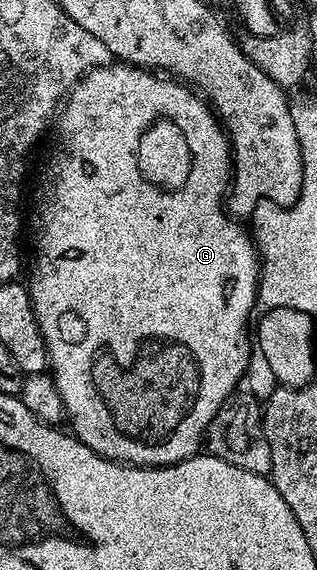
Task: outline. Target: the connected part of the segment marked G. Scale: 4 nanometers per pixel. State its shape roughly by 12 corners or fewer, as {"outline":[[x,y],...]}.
{"outline":[[117,60],[57,111],[28,289],[69,429],[203,449],[252,357],[230,139]]}

